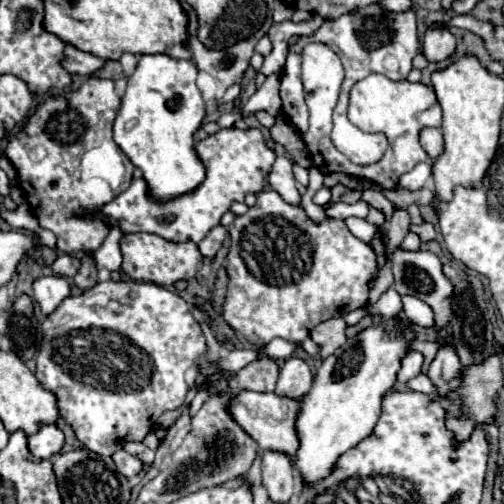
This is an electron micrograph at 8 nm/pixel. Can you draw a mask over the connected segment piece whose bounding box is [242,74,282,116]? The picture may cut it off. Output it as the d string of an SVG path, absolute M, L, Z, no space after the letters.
M270 74L266 78L266 82L256 90L256 94L242 106L242 112L244 114L256 114L258 110L266 110L266 112L272 112L272 116L280 114L282 102L280 102L278 88L280 88L280 76Z

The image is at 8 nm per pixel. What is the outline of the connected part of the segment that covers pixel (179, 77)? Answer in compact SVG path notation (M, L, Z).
M142 54L138 58L138 66L134 74L128 78L126 94L122 98L122 106L114 122L116 144L130 158L130 162L142 170L142 176L148 182L150 196L158 200L172 200L176 196L182 196L194 190L206 176L206 170L194 152L194 138L192 138L206 114L202 94L196 86L196 76L198 76L198 68L190 60L170 58L166 54Z

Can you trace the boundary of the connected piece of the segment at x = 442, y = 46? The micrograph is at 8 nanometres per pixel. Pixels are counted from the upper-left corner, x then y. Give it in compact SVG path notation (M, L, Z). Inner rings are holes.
M428 28L424 34L422 52L430 62L446 60L456 48L456 38L448 28Z

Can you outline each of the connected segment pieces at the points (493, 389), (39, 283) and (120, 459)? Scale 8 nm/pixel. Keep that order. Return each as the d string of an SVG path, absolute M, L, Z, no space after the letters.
M492 356L484 360L480 366L472 366L472 370L462 370L462 388L460 394L452 394L452 398L442 398L444 408L448 410L448 428L456 434L456 438L468 438L478 424L492 422L498 412L498 394L502 390L502 366L500 356Z
M42 276L34 280L34 298L44 314L50 314L66 296L70 296L70 284L62 276Z
M124 450L114 452L114 454L112 454L112 460L116 462L116 468L118 468L126 478L132 478L132 476L140 474L142 468L144 468L144 464L142 464L140 458L136 458L136 456L132 456L132 454L124 452Z

